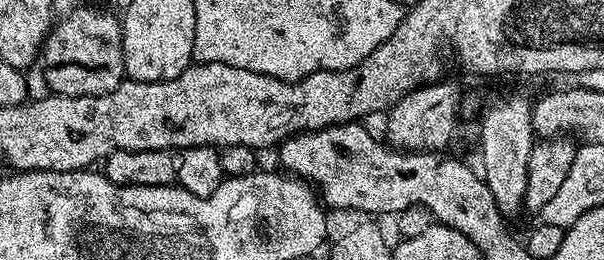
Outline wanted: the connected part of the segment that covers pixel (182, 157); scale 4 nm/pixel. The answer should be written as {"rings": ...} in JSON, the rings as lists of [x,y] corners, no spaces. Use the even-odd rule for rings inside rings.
{"rings":[[[207,146],[143,150],[142,152],[119,150],[105,157],[103,175],[112,184],[118,186],[122,184],[146,184],[147,186],[172,184],[179,188],[185,188],[196,196],[210,196],[221,185],[223,179],[221,153],[218,149]]]}

